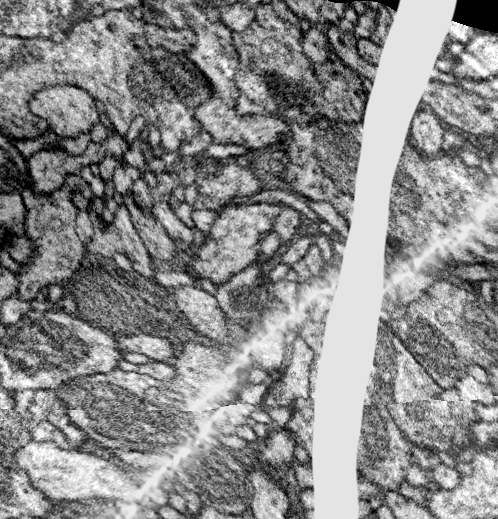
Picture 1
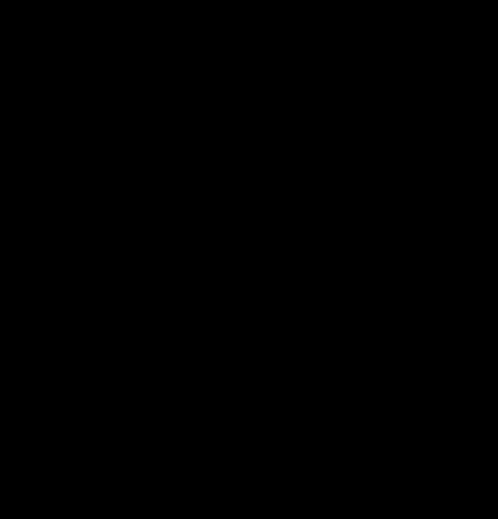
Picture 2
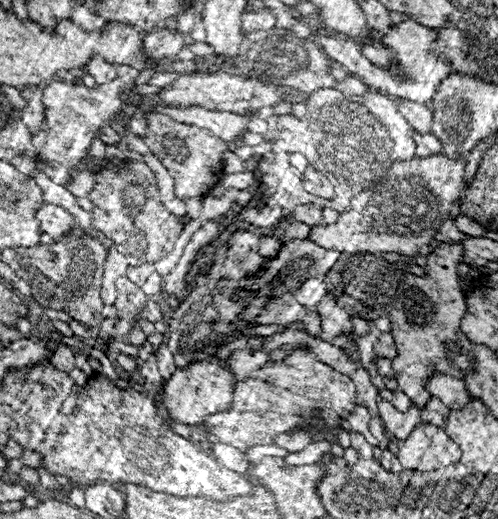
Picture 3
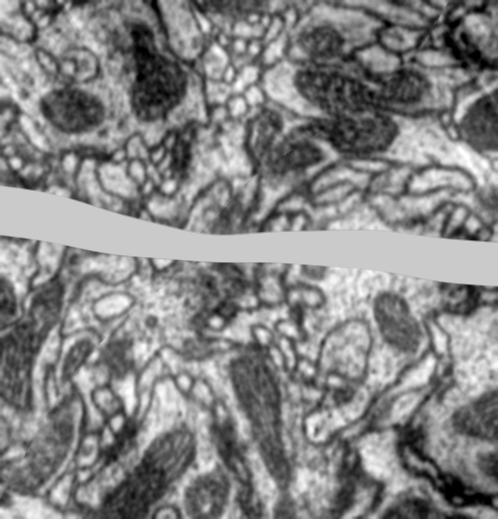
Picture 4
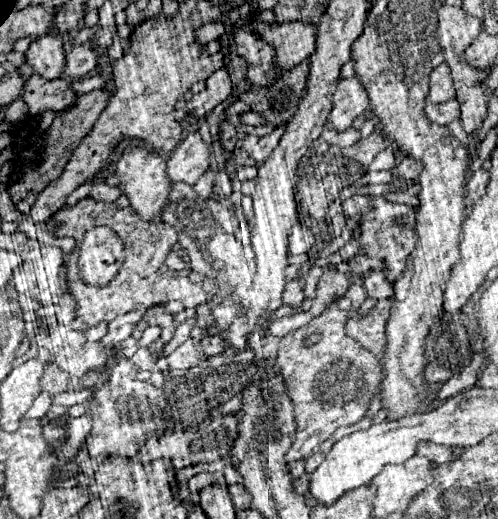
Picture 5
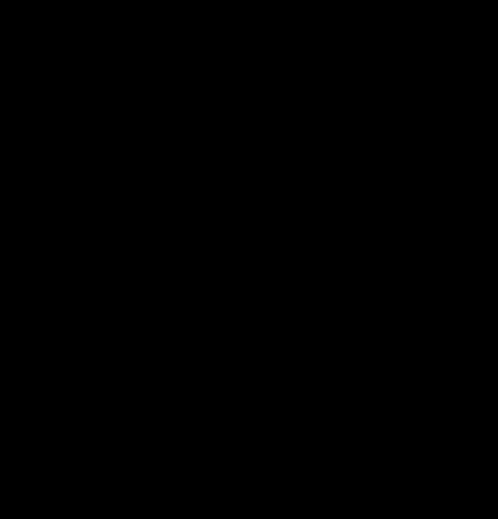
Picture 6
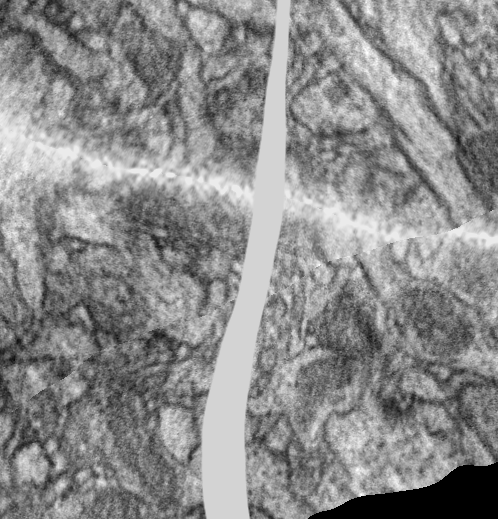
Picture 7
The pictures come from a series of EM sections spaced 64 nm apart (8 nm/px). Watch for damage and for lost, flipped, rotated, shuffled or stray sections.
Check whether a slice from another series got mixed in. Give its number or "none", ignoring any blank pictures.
4

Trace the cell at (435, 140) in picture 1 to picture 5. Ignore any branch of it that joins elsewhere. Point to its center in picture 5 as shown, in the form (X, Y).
(80, 60)

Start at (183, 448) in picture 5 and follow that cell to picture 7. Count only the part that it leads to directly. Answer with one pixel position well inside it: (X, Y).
(388, 343)

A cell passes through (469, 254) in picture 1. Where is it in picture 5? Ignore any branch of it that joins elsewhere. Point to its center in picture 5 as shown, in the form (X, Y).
(218, 88)

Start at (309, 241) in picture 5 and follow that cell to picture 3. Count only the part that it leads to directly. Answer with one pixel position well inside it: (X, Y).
(241, 256)

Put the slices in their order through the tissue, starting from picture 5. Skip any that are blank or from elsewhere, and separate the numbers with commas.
5, 7, 3, 1

